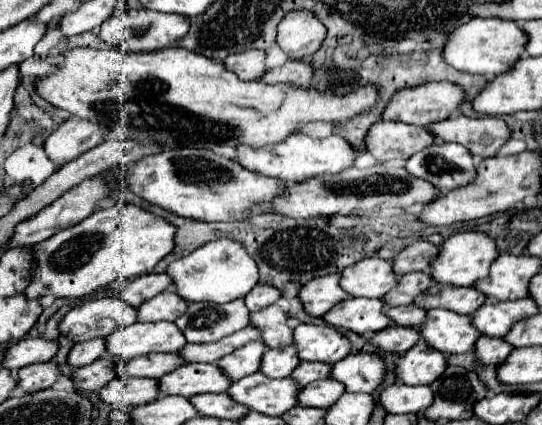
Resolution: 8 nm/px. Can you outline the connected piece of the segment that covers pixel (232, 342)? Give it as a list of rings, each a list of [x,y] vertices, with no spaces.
[[[247,326],[213,344],[185,344],[177,354],[183,362],[217,362],[251,340],[259,340],[259,334],[253,330],[253,326]]]

